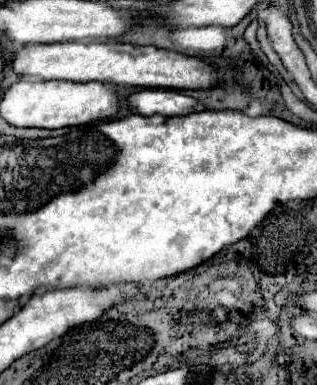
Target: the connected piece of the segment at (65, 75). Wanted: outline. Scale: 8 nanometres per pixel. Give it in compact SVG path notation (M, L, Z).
M70 42L70 44L28 44L22 46L12 58L12 70L20 80L70 80L70 82L110 82L118 86L140 88L174 88L174 90L198 90L218 84L216 70L198 58L190 58L178 52L134 46L122 42Z

